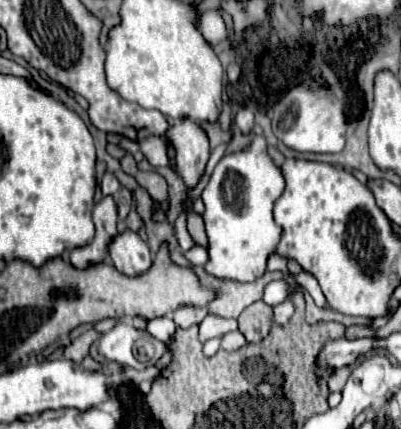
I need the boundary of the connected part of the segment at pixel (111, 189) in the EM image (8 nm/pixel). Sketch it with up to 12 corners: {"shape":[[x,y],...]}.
{"shape":[[113,173],[101,179],[103,195],[113,195],[119,181]]}

